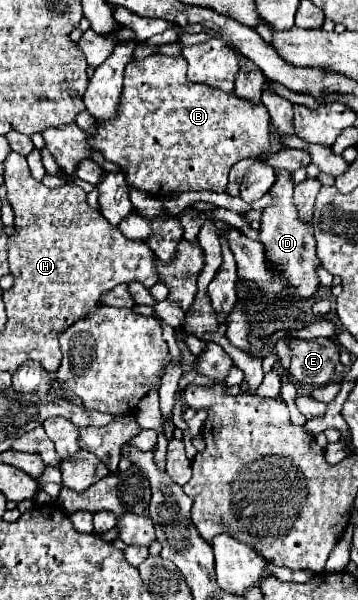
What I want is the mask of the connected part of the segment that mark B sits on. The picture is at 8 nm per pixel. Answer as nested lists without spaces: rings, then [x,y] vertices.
[[[150,55],[146,59],[134,59],[132,63],[128,63],[124,71],[124,91],[120,99],[118,119],[98,125],[98,131],[93,135],[72,123],[48,129],[42,133],[42,137],[58,167],[68,175],[74,175],[74,167],[80,161],[90,158],[91,149],[98,149],[106,161],[112,161],[120,169],[124,169],[126,183],[138,191],[158,197],[200,189],[220,193],[226,191],[228,171],[236,161],[248,155],[260,157],[270,149],[270,115],[268,111],[264,111],[262,103],[254,105],[250,101],[238,99],[234,93],[228,95],[224,91],[212,91],[212,87],[190,83],[186,79],[186,63],[182,55]]]

